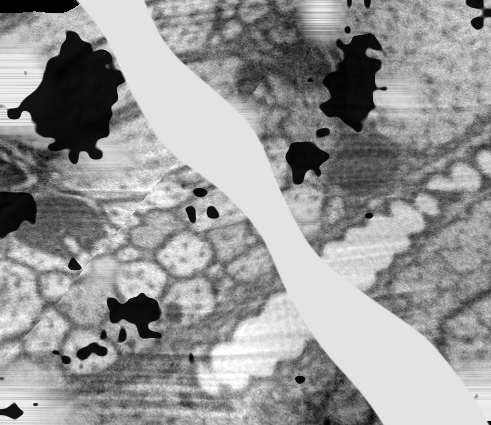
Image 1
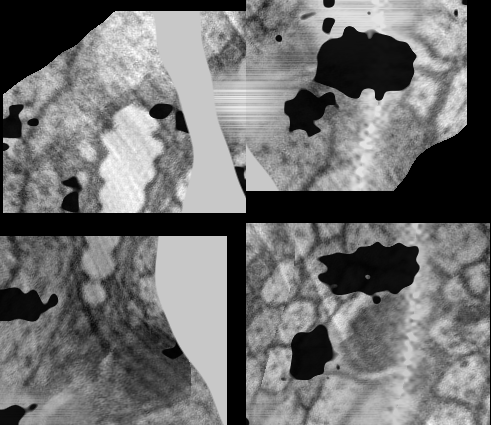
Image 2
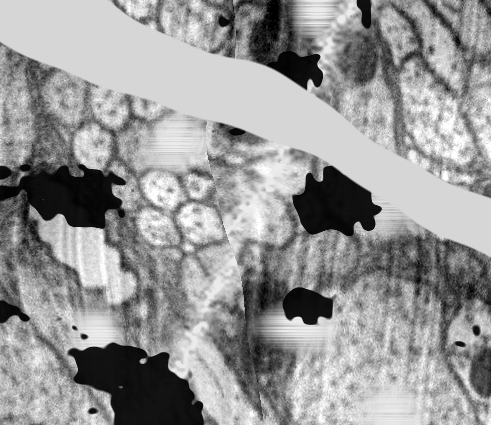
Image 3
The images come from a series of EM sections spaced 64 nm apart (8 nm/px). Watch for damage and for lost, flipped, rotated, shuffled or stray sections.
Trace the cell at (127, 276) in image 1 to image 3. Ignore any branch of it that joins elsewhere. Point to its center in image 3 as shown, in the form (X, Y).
(161, 190)

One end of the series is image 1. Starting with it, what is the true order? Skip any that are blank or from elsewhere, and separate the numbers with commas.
1, 2, 3

